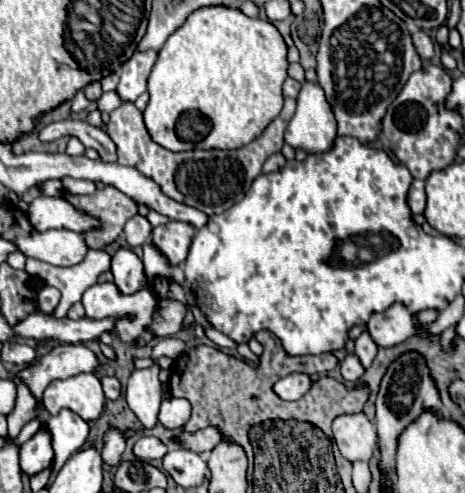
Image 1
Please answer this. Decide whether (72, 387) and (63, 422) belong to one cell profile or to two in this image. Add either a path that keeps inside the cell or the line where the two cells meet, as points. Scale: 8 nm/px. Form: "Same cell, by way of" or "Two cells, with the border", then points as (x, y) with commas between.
Two cells, with the border (45, 412), (55, 415), (58, 414), (63, 408), (68, 408), (69, 410), (75, 412), (75, 414), (81, 416), (83, 420), (86, 420), (89, 423)

